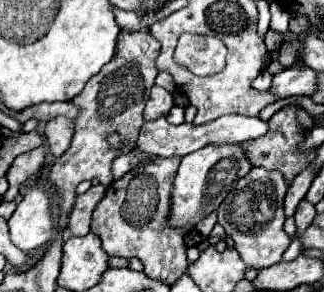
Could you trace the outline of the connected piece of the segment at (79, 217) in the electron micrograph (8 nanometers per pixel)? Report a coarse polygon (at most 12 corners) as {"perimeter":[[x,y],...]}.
{"perimeter":[[97,185],[77,195],[69,213],[69,231],[87,235],[91,213],[105,195]]}

